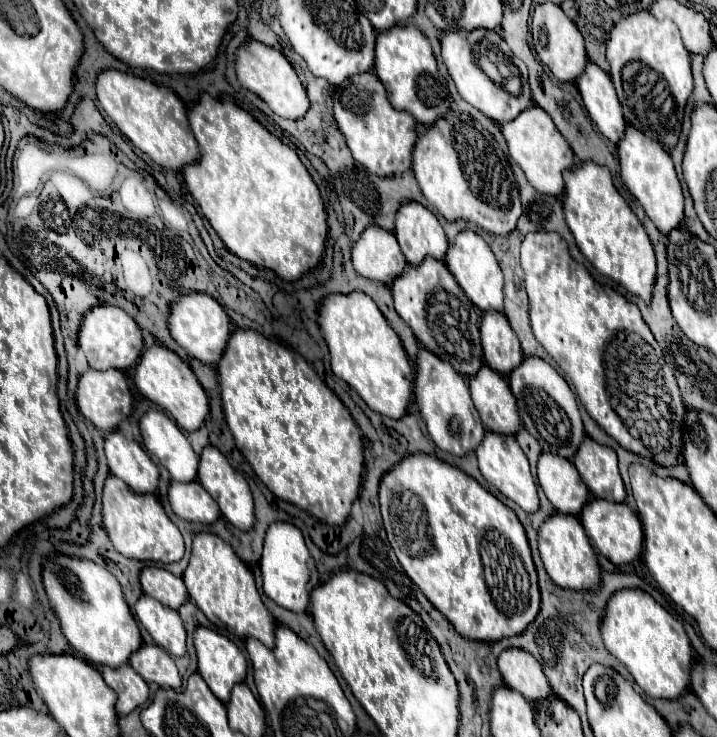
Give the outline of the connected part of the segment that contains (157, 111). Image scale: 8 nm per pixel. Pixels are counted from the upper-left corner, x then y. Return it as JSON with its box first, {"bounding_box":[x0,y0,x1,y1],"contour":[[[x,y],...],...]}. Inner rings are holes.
{"bounding_box":[96,69,200,169],"contour":[[[106,69],[98,75],[96,93],[106,115],[118,125],[118,129],[154,163],[166,169],[182,169],[188,163],[194,163],[200,155],[198,143],[190,131],[186,107],[180,97],[164,85],[156,85],[148,79],[140,79],[130,73],[116,69]]]}

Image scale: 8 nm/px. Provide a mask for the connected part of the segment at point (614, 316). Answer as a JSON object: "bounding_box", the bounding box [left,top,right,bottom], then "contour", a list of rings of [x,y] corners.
{"bounding_box":[522,233,686,465],"contour":[[[528,233],[522,241],[522,269],[524,283],[530,299],[530,325],[536,339],[548,355],[570,377],[580,403],[590,417],[624,449],[644,457],[662,457],[662,465],[674,465],[682,455],[682,425],[686,407],[674,379],[672,367],[666,363],[664,353],[646,327],[638,307],[612,287],[604,287],[592,279],[584,265],[576,263],[570,255],[566,239],[558,233]]]}

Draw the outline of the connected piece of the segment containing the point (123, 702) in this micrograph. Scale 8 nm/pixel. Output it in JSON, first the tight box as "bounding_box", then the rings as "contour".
{"bounding_box":[100,663,148,715],"contour":[[[126,663],[118,669],[112,667],[100,667],[100,673],[104,681],[116,691],[118,701],[116,701],[116,713],[118,715],[128,715],[136,707],[148,701],[148,685],[146,681]]]}

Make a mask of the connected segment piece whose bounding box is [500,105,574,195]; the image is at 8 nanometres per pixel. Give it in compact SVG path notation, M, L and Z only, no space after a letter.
M532 105L526 111L522 111L514 121L504 123L500 129L506 137L512 159L522 167L530 185L534 185L536 191L546 193L546 195L562 193L564 189L562 171L574 165L574 153L570 145L566 143L566 139L558 133L552 117L542 107Z

